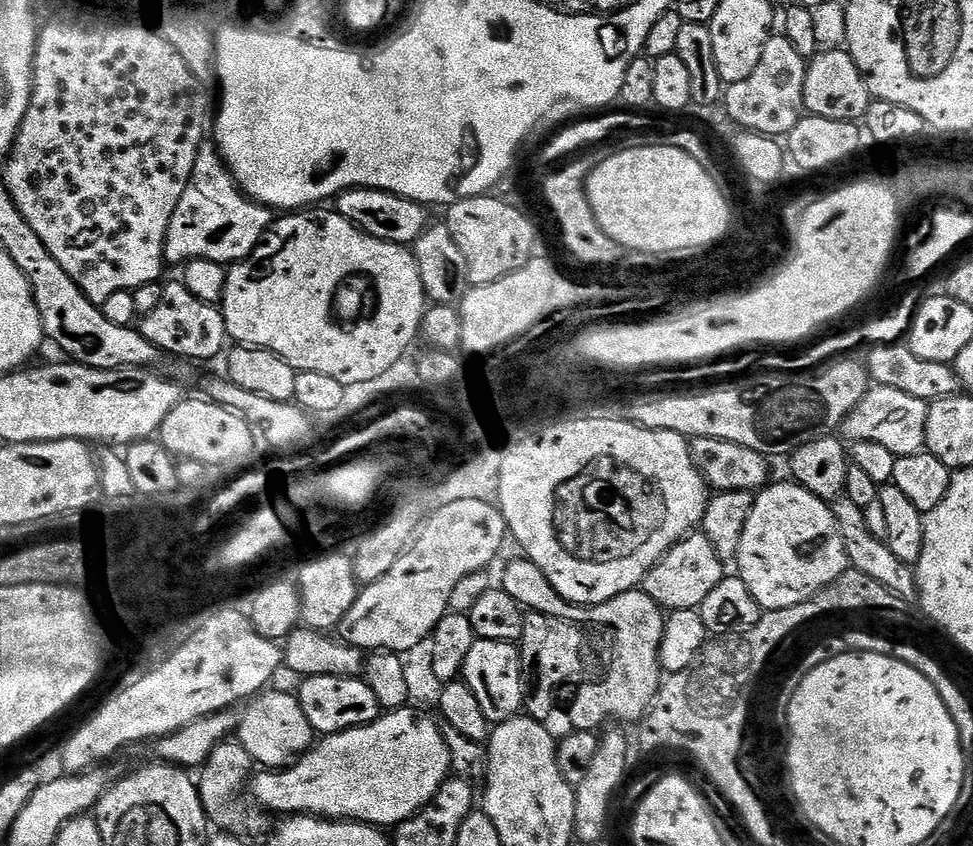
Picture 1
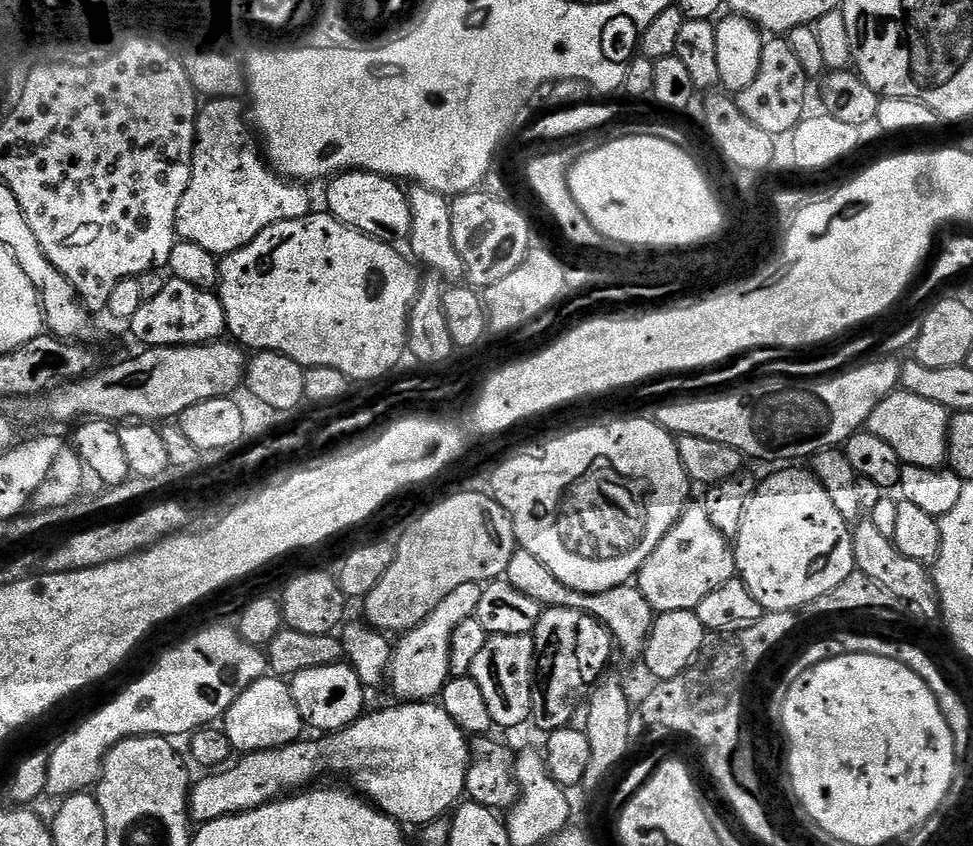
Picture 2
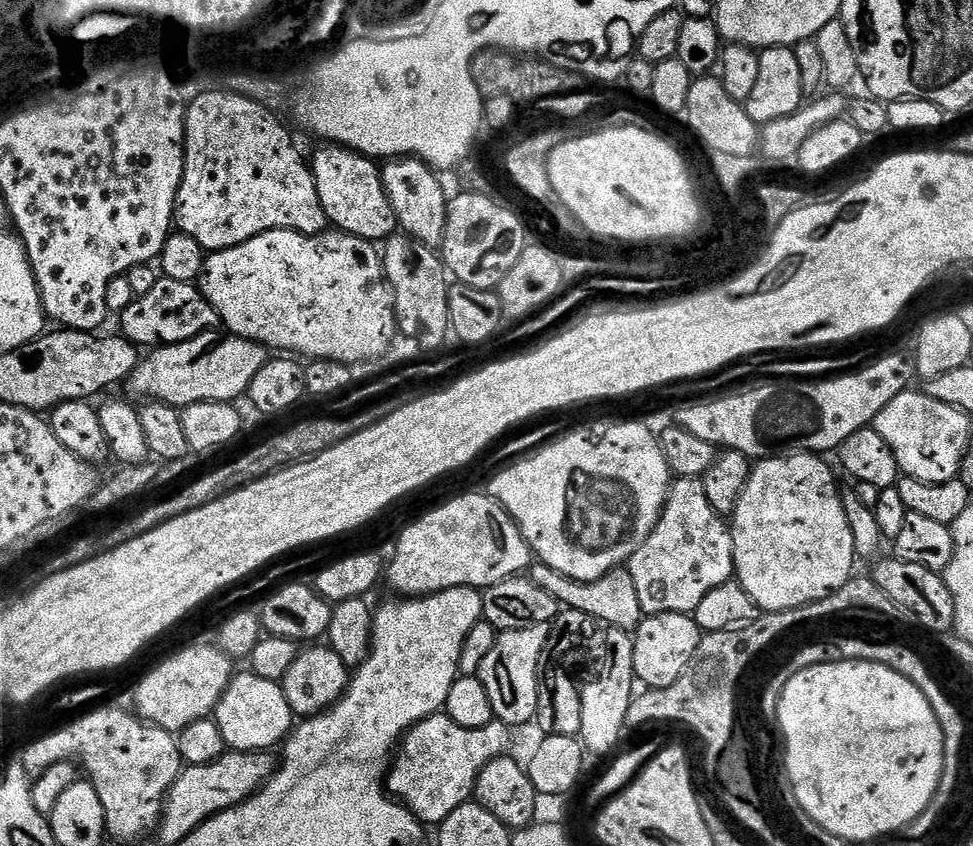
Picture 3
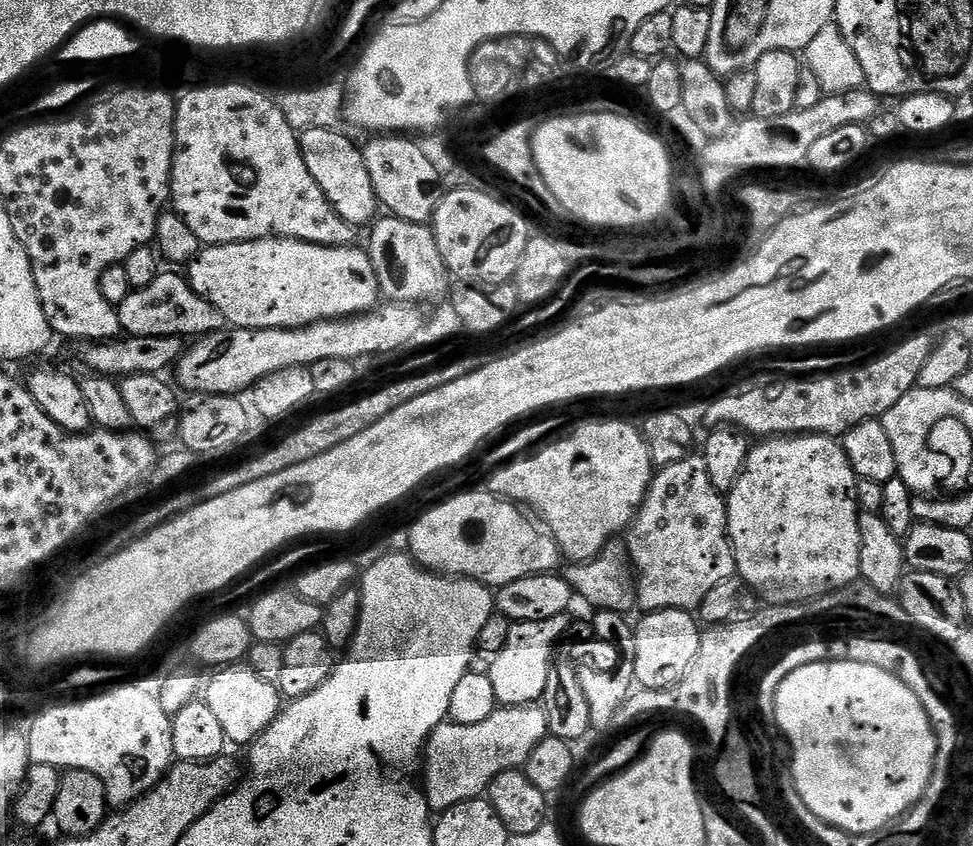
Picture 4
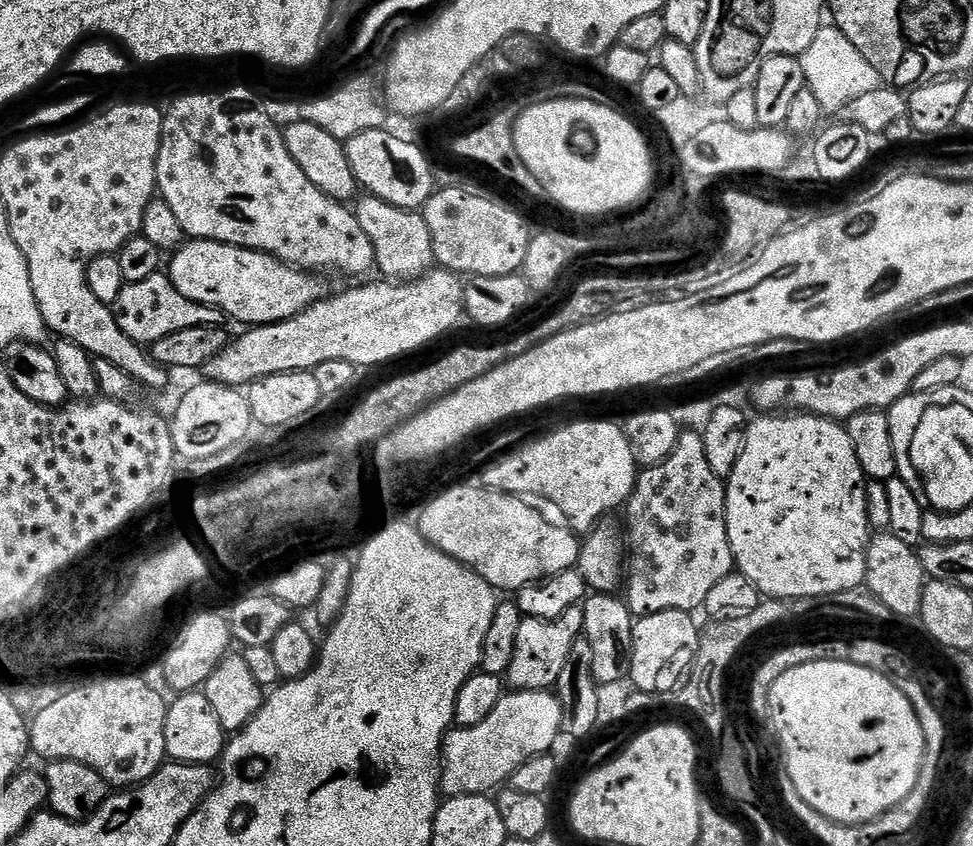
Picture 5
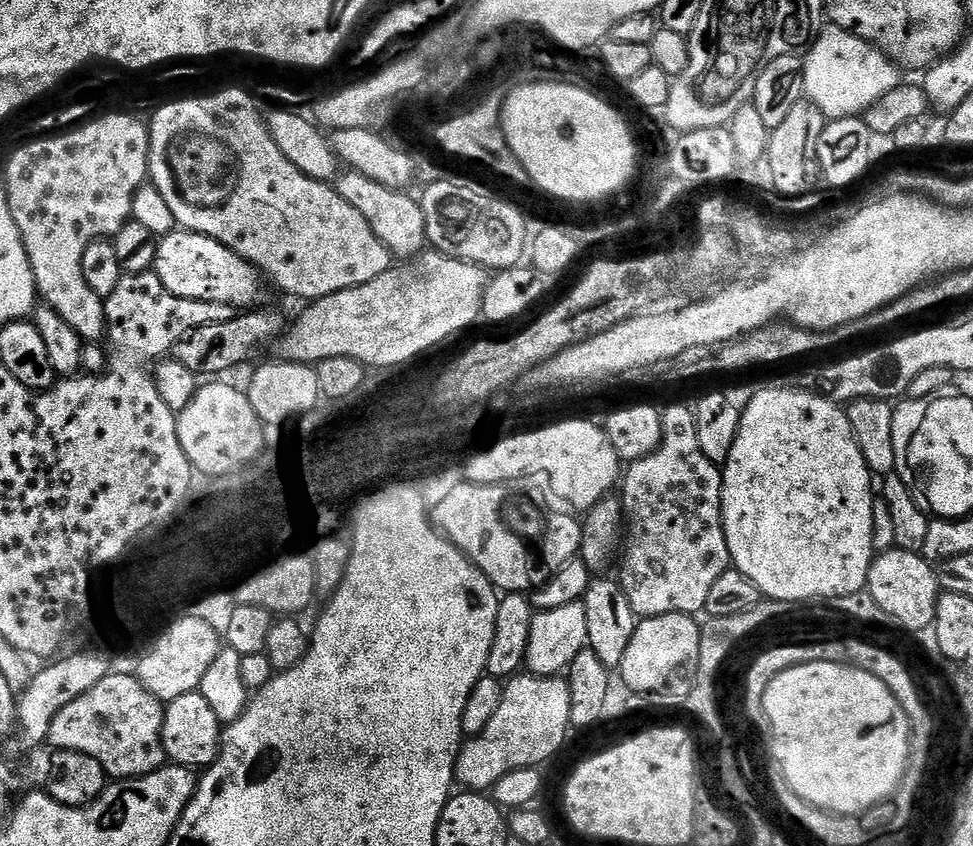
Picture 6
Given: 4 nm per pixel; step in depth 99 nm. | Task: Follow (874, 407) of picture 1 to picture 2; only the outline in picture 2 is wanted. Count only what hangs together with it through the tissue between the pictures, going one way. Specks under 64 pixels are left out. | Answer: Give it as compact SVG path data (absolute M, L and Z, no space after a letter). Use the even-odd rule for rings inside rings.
M903 390L891 392L885 400L870 414L867 431L878 434L885 442L890 442L898 450L898 458L904 464L913 464L923 468L939 468L948 455L948 409L930 402L927 398L918 398Z

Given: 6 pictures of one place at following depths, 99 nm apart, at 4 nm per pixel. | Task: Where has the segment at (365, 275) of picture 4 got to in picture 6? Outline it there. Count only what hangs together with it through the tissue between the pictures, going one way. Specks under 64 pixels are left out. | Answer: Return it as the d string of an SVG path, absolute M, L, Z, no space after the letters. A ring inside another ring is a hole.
M174 230L156 246L156 276L178 298L194 298L202 302L222 302L237 310L248 310L260 296L261 273L250 262L234 254L222 242L197 232Z

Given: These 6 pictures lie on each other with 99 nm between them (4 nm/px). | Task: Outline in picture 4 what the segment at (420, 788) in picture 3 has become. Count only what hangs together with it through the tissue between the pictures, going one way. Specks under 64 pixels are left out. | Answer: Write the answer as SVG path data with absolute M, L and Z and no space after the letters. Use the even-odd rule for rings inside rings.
M523 704L517 708L497 707L496 712L490 714L490 718L477 722L475 726L462 726L451 722L439 724L430 734L428 746L422 757L422 787L424 796L428 799L429 809L439 814L467 800L481 799L487 793L491 783L503 771L523 769L532 751L547 735L549 735L548 723L543 707L531 704Z

